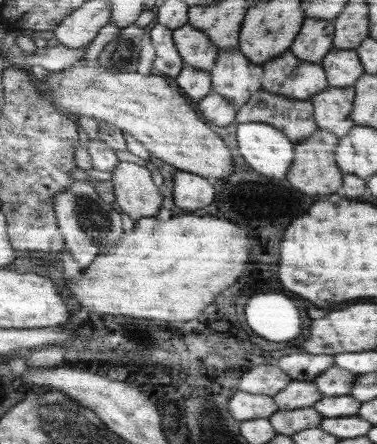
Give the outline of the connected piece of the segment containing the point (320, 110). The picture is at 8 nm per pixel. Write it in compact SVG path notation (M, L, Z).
M354 86L329 87L315 94L309 101L314 106L314 120L319 129L327 130L339 138L349 135L357 125L353 120L356 98Z

